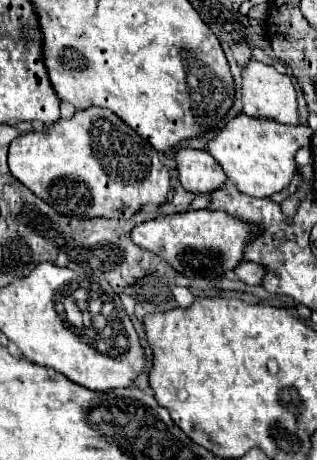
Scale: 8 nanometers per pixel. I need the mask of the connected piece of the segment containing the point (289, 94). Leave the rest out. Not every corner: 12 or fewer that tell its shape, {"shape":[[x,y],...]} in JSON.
{"shape":[[255,59],[243,69],[243,111],[301,125],[291,79]]}

